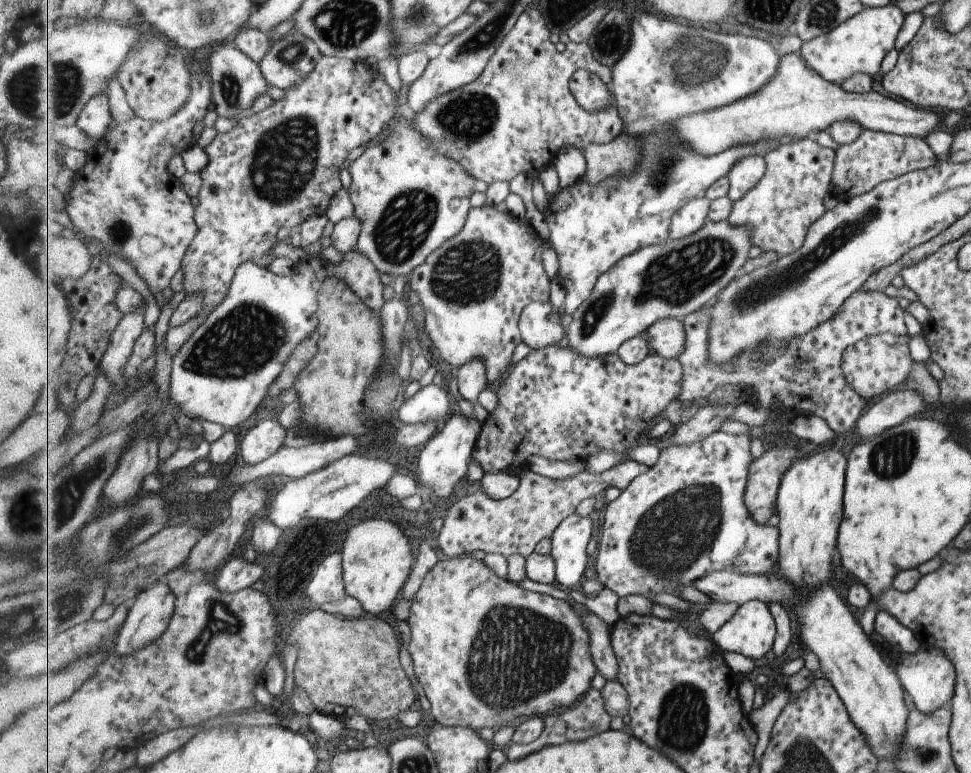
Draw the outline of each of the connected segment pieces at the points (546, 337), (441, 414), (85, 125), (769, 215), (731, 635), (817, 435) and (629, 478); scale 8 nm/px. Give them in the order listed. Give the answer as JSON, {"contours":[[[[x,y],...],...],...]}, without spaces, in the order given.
{"contours":[[[[533,302],[521,316],[523,339],[532,349],[560,344],[569,334],[568,321],[554,304]]],[[[431,384],[422,388],[413,398],[403,402],[398,411],[400,423],[409,425],[442,422],[456,407],[451,393],[444,385]]],[[[104,92],[104,94],[92,98],[90,105],[84,108],[77,125],[84,132],[88,132],[92,138],[104,141],[112,120],[114,120],[114,116],[112,106],[110,106],[110,92]]],[[[811,137],[784,143],[767,156],[768,174],[744,198],[734,203],[729,220],[734,226],[752,224],[752,244],[765,251],[776,251],[790,256],[801,250],[806,234],[814,223],[825,215],[824,198],[832,192],[836,152]]],[[[756,599],[743,604],[738,614],[713,638],[724,652],[744,654],[754,661],[762,660],[772,655],[778,638],[778,624],[770,605]]],[[[800,414],[796,418],[788,421],[786,424],[786,429],[795,434],[799,439],[804,439],[804,441],[814,443],[815,446],[819,444],[826,444],[834,438],[835,432],[818,416],[806,416]]],[[[623,458],[615,467],[601,474],[586,467],[584,472],[568,480],[554,480],[531,468],[521,477],[524,486],[510,498],[495,500],[481,489],[475,494],[454,500],[450,516],[439,534],[439,544],[447,558],[468,556],[478,550],[488,554],[503,554],[507,558],[514,554],[524,554],[528,558],[537,551],[542,540],[553,538],[556,530],[578,510],[584,500],[603,497],[610,486],[617,486],[625,491],[637,478],[648,474],[650,470],[651,466],[640,464],[631,458]]]]}

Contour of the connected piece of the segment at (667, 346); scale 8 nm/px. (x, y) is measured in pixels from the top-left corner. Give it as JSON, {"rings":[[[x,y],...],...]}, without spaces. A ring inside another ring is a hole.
{"rings":[[[677,318],[660,320],[650,328],[647,335],[651,347],[667,359],[678,359],[686,350],[688,334],[686,334],[685,321],[683,320]]]}

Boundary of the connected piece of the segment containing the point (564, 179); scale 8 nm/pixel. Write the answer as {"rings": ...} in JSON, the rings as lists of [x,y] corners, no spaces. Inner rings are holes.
{"rings":[[[569,148],[558,156],[558,171],[562,189],[573,187],[584,182],[589,172],[589,160],[585,151],[579,148]]]}

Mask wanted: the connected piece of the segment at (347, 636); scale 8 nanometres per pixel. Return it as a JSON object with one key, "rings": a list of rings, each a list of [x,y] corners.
{"rings":[[[316,609],[304,618],[292,630],[287,640],[288,648],[298,648],[295,664],[295,684],[304,688],[315,707],[323,714],[336,716],[338,720],[348,720],[354,716],[363,715],[370,720],[386,720],[395,718],[402,712],[414,708],[418,700],[414,684],[402,666],[402,644],[386,620],[379,617],[350,618],[343,615],[328,614],[322,609]]]}

